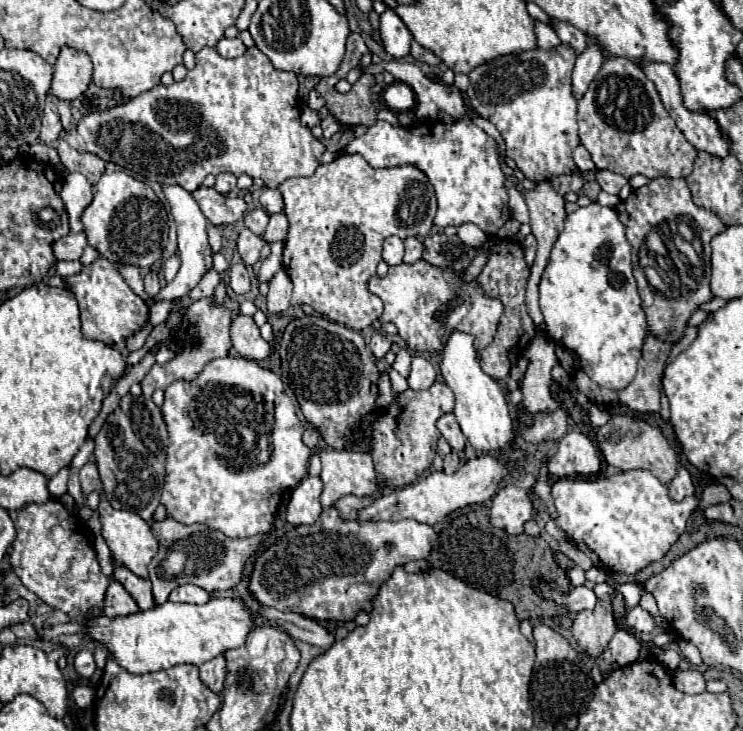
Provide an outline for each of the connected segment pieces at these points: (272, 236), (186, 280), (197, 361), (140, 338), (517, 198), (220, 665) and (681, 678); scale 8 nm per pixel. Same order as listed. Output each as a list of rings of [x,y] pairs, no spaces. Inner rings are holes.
[[[280,212],[280,214],[272,214],[270,216],[270,222],[262,234],[262,240],[266,244],[272,244],[272,242],[282,242],[286,238],[286,232],[288,232],[288,220],[286,220],[286,214]]]
[[[164,186],[164,194],[168,198],[168,202],[170,202],[172,216],[174,216],[174,222],[176,222],[176,228],[178,228],[178,252],[180,252],[180,258],[182,258],[182,266],[180,266],[176,278],[172,282],[168,282],[154,296],[154,302],[160,302],[160,300],[178,300],[178,298],[186,296],[202,280],[202,276],[212,268],[212,260],[210,258],[206,260],[206,256],[212,256],[212,248],[208,244],[206,218],[202,214],[200,206],[192,198],[192,194],[186,192],[184,188],[180,188],[180,186]]]
[[[204,298],[204,300],[194,302],[188,308],[186,318],[188,318],[188,324],[190,324],[190,330],[188,330],[188,342],[192,342],[190,348],[180,350],[178,356],[172,362],[168,362],[166,366],[154,364],[142,380],[142,396],[150,398],[156,388],[164,390],[168,384],[172,384],[174,380],[180,380],[180,378],[192,380],[194,376],[198,376],[202,372],[206,362],[228,354],[228,350],[232,346],[232,342],[230,342],[230,318],[232,318],[232,314],[224,306],[216,308],[216,306],[212,306],[212,298]]]
[[[146,324],[140,332],[136,332],[136,334],[128,340],[128,348],[130,348],[130,350],[138,350],[138,348],[142,348],[144,342],[146,342],[146,336],[150,334],[150,330],[152,330],[152,326]]]
[[[506,178],[506,186],[508,186],[508,192],[510,192],[510,202],[508,202],[508,206],[510,206],[510,210],[512,210],[512,218],[516,218],[516,220],[522,222],[522,224],[528,222],[528,206],[526,206],[522,194],[512,186],[512,180],[510,180],[510,178]]]
[[[212,658],[212,662],[204,662],[200,664],[200,680],[212,690],[212,692],[220,692],[222,690],[222,682],[224,682],[224,664],[226,660],[220,658]]]
[[[684,670],[674,674],[674,686],[686,694],[700,694],[706,690],[706,680],[700,670]]]

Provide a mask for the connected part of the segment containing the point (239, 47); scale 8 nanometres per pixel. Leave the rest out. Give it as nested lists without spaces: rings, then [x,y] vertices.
[[[222,38],[222,40],[218,42],[216,50],[218,50],[218,54],[224,56],[224,58],[238,58],[240,54],[246,52],[246,46],[242,44],[240,38],[232,38],[232,40],[230,40],[230,38]]]

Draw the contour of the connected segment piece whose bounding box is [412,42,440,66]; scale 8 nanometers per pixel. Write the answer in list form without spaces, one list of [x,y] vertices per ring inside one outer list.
[[[412,42],[412,56],[414,56],[418,62],[430,64],[430,66],[438,66],[438,64],[440,64],[440,58],[438,58],[436,54],[432,54],[430,50],[422,48],[418,42]]]

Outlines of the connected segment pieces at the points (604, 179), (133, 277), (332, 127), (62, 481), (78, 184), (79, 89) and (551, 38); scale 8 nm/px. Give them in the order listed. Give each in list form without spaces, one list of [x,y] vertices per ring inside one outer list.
[[[598,170],[596,172],[596,182],[600,184],[600,188],[608,194],[618,194],[620,188],[628,182],[624,176],[616,174],[616,172],[610,172],[610,170]]]
[[[122,266],[120,268],[120,272],[126,276],[126,282],[128,282],[128,286],[142,298],[142,300],[148,300],[150,296],[146,294],[146,290],[144,290],[144,280],[139,272],[139,268],[135,266]]]
[[[328,114],[328,116],[322,120],[322,130],[324,130],[324,138],[328,140],[328,138],[332,138],[332,136],[340,130],[340,122],[338,122],[332,114]]]
[[[68,468],[60,470],[54,478],[48,482],[48,492],[52,500],[60,500],[66,494],[66,484],[68,484]]]
[[[70,172],[64,180],[60,196],[66,204],[66,212],[70,218],[70,232],[82,232],[80,214],[92,202],[92,184],[88,182],[88,178],[84,178],[84,174]]]
[[[62,48],[54,64],[52,94],[64,102],[72,102],[88,88],[90,82],[92,60],[88,58],[88,54],[74,48]]]
[[[534,22],[534,34],[536,34],[536,40],[538,40],[538,48],[542,50],[548,50],[548,48],[554,48],[560,44],[560,38],[556,36],[556,32],[544,24],[544,22]]]

